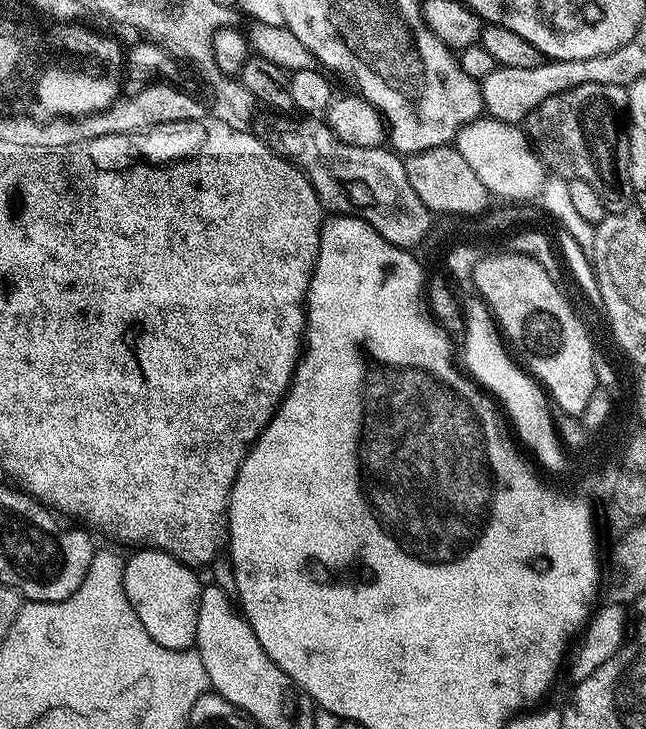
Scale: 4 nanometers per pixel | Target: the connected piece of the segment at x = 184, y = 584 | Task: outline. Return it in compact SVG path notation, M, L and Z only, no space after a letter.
M139 549L125 561L123 586L142 626L160 646L187 651L195 645L202 582L188 565L156 549Z

